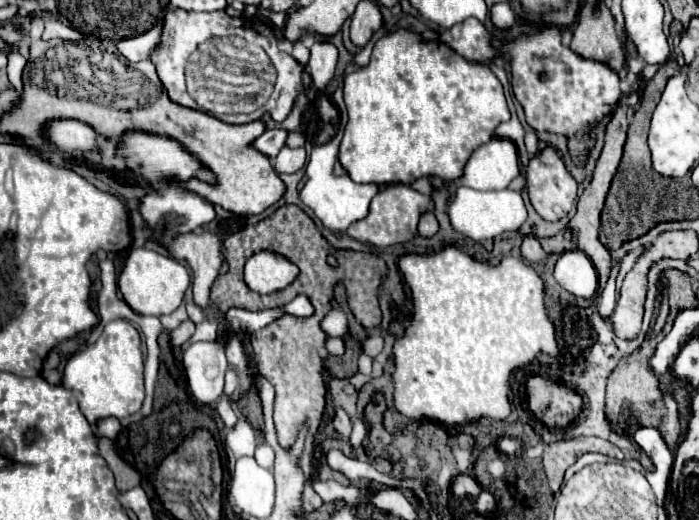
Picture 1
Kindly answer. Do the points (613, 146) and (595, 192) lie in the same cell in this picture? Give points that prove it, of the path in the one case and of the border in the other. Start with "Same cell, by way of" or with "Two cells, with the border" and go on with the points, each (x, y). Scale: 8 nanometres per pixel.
Same cell, by way of (603, 169)

